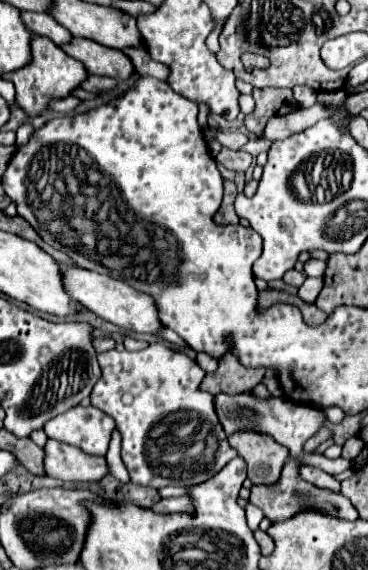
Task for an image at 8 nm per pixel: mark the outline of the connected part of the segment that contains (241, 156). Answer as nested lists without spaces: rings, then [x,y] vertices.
[[[222,149],[216,157],[219,164],[224,165],[226,169],[232,171],[246,171],[252,163],[252,155],[246,151],[230,151],[230,149]]]

